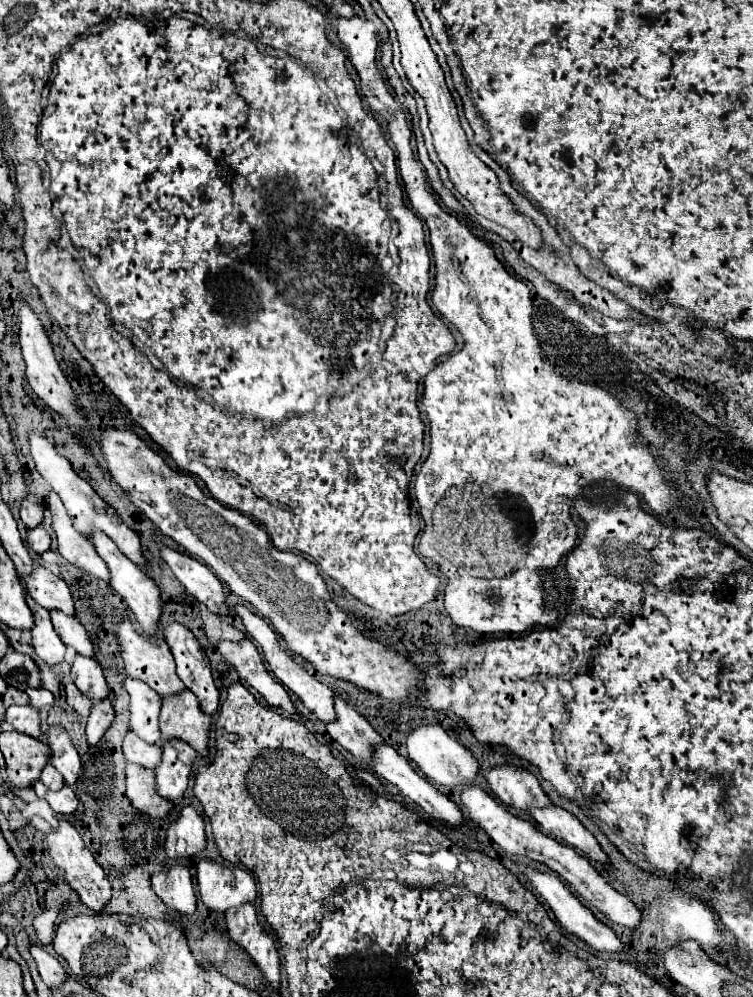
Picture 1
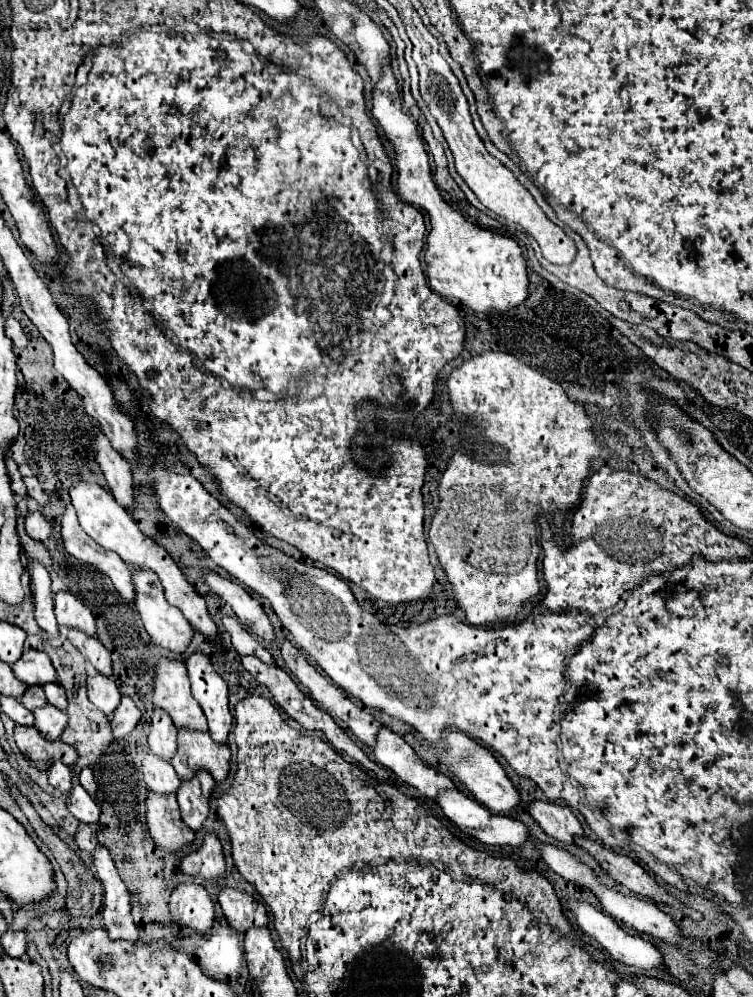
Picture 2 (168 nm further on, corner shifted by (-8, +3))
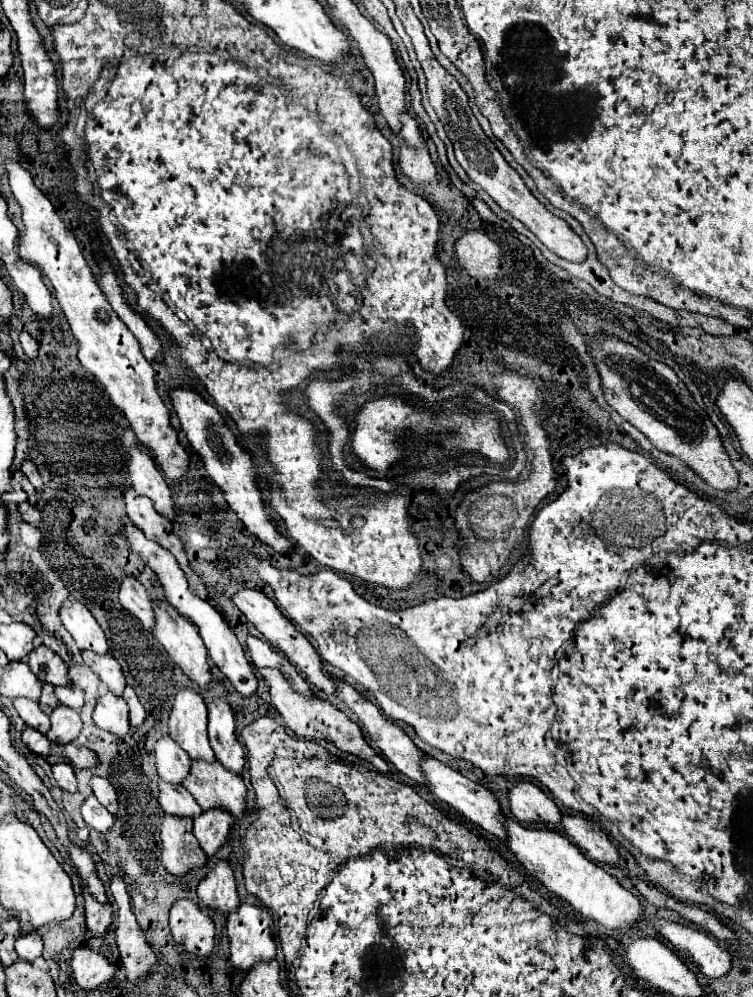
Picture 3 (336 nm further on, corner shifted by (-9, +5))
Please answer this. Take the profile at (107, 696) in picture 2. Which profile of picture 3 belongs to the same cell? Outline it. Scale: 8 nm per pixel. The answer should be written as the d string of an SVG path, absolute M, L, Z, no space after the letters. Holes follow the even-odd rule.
M106 692L98 698L96 710L94 710L94 724L106 732L112 732L116 736L124 736L130 730L128 720L128 704L124 698L116 698L114 694Z

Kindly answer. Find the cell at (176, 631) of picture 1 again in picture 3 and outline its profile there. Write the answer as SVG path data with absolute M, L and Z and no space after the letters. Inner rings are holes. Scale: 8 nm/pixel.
M208 700L208 736L216 760L224 764L232 774L242 776L244 750L234 734L234 714L226 706L226 700Z

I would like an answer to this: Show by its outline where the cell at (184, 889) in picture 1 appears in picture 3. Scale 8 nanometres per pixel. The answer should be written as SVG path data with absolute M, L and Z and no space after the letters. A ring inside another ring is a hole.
M182 898L170 910L170 930L176 944L200 960L206 960L214 948L214 924L204 908Z

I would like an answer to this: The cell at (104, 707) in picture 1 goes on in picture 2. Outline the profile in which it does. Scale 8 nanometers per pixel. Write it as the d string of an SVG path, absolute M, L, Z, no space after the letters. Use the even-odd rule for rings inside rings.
M129 696L121 698L121 704L117 706L117 710L111 714L111 730L113 730L113 738L123 738L127 736L137 722L141 720L141 712L139 708L133 704L133 700Z

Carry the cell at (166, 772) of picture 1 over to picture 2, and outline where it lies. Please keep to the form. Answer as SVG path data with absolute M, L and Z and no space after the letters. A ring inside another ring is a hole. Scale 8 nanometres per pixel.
M197 770L189 780L183 780L177 790L177 802L183 822L191 830L201 830L209 814L209 794L215 788L215 780L207 770Z

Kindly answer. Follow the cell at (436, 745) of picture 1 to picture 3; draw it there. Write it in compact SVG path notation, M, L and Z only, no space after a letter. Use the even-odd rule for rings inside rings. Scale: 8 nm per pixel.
M520 782L510 790L510 806L512 814L520 822L528 824L560 826L564 816L562 810L556 806L554 798L532 782Z

